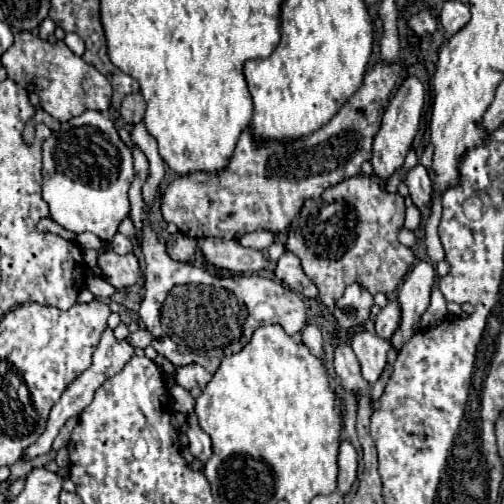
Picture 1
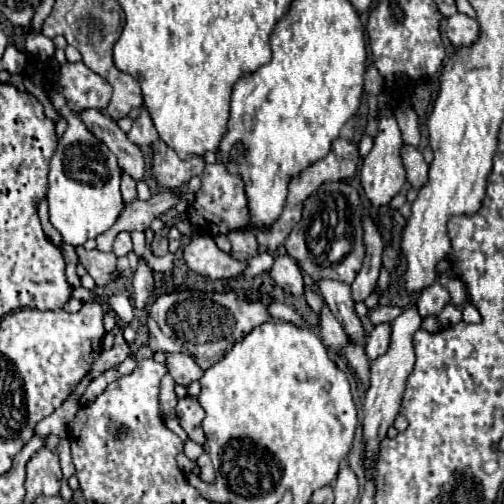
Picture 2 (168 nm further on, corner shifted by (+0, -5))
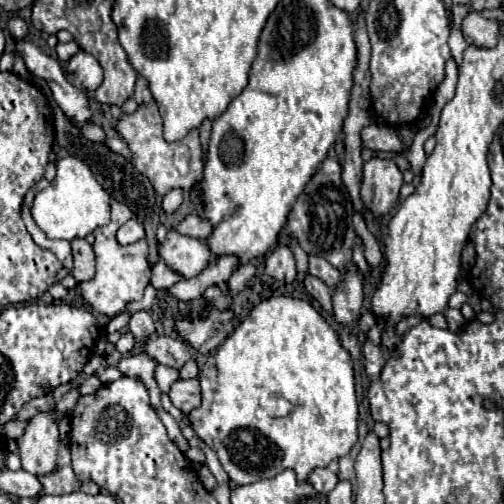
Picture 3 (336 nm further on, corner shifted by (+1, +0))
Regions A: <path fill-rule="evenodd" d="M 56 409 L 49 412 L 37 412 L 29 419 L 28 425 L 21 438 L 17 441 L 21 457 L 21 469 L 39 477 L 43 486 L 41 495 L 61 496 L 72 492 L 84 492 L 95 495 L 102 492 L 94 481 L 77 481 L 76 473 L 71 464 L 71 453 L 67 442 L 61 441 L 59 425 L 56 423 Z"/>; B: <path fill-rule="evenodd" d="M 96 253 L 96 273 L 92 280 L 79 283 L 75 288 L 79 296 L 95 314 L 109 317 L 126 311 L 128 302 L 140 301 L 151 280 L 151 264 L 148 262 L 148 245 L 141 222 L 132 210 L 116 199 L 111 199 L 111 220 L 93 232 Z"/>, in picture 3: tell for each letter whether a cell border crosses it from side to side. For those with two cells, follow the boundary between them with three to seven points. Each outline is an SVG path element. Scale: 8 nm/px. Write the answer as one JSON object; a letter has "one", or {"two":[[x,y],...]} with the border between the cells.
{"A":{"two":[[60,440],[55,468],[49,473],[38,476]]},"B":{"two":[[134,217],[128,219],[116,231],[115,239],[121,245],[144,239]]}}

